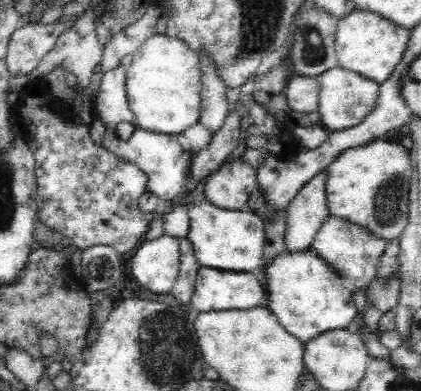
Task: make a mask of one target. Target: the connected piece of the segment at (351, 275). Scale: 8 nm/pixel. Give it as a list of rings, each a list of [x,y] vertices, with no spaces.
[[[331,216],[323,223],[323,226],[316,233],[315,239],[312,241],[313,251],[318,254],[319,258],[325,260],[325,263],[337,272],[349,287],[353,290],[362,290],[364,292],[364,322],[377,336],[380,334],[377,332],[377,322],[381,319],[383,312],[368,297],[368,289],[376,279],[379,259],[385,253],[387,245],[389,245],[391,240],[375,237],[374,232],[369,232],[367,229],[361,228],[359,225],[350,223],[349,221],[343,221],[340,217]]]

